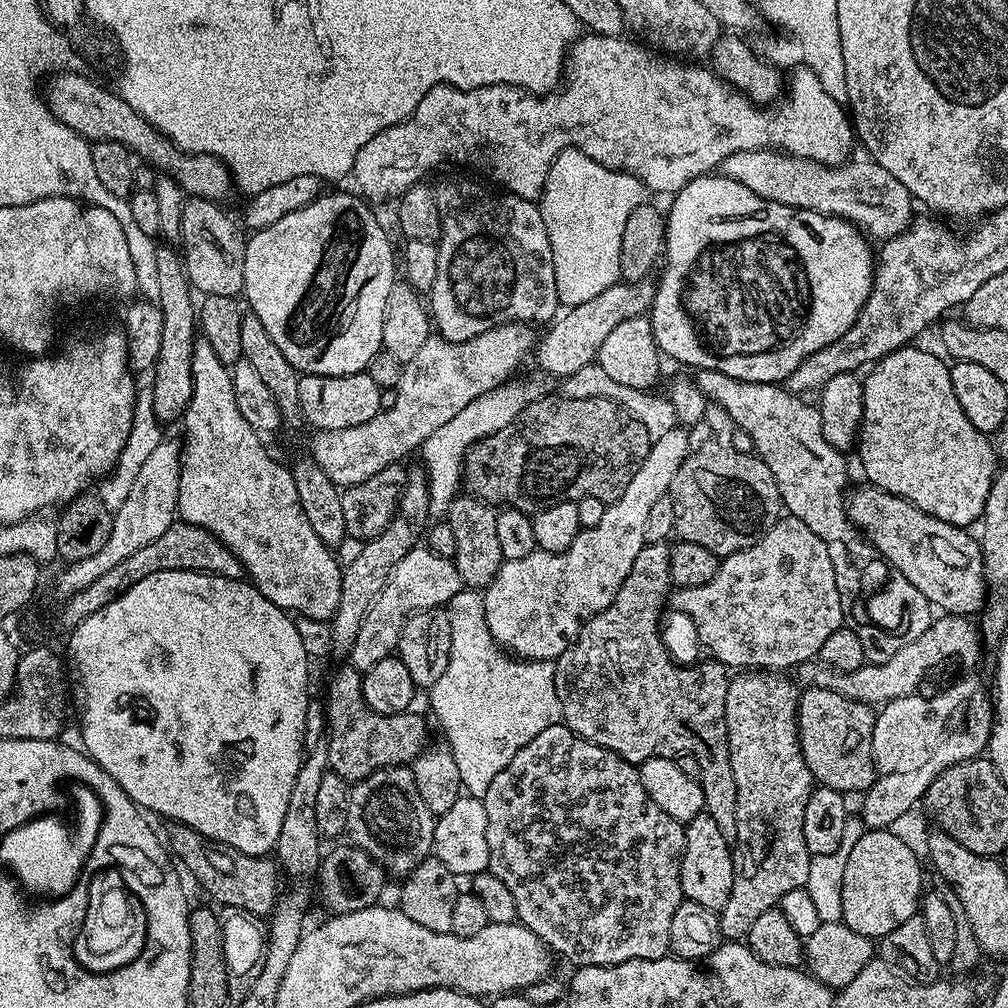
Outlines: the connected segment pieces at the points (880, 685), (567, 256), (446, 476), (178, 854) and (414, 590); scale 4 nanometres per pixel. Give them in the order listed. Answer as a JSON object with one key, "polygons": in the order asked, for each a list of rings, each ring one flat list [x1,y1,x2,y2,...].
{"polygons":[[[940,614,933,619,926,631,914,638,914,642,906,642,906,646,902,646,902,650,898,650,898,654,894,654,894,658,886,662,865,662,858,670,849,672,835,672,827,664,809,662,799,664,794,669,794,676,801,685,834,690,846,698,854,698,869,706,883,706,889,700,913,695,919,689,916,687,927,678,928,672,946,660,955,657,964,664,974,663,980,656,980,648,982,649,982,637,979,627,969,617]],[[563,148,550,166,550,174,544,183,539,206,542,222,546,222,546,234,550,238,550,250,554,258,554,282,561,305,573,308,590,298,598,298,602,290,610,290,620,280,620,251,622,230,626,230,626,218,634,214,639,204,645,203,646,192,641,180,632,179,619,168,607,168,594,158,585,156,578,148]],[[515,382,499,384,494,390,474,398,474,402,470,402,470,406,466,406,466,410,454,414,454,418,450,418,450,422,438,426,438,430,434,430,434,434,430,434,430,438,426,438,426,442,420,445,418,456,424,459,422,467,428,476,429,517,447,517,453,500,456,499,462,488,464,457,482,438,502,430,512,422,512,419,521,410,521,400,519,400,520,388]],[[172,822,167,827,166,847,175,863,185,873,188,871,218,903,225,904,225,909,247,912,257,918,267,917,271,913,282,892,282,872,275,859,268,856,247,856,230,846,208,840,198,834,198,830,185,824]],[[417,546,390,570,390,578,386,586,374,598,362,626,358,630,358,638,354,638,354,646,348,651,347,659,351,667,363,674,382,659,397,651,402,626,416,612,425,612,431,608,444,608,462,590,460,575,452,560,434,554,427,546]]]}

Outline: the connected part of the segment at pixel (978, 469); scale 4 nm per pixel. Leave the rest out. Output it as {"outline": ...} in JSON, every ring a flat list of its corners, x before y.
{"outline":[[905,346,883,356,863,377,864,413,860,423,858,453,864,476,873,488,881,488,906,502,918,506,950,526,967,529,984,515,986,498,998,471,996,452,985,433,980,432,966,418,958,397,954,395,954,385,950,383,949,365,943,364,932,352,917,346]]}

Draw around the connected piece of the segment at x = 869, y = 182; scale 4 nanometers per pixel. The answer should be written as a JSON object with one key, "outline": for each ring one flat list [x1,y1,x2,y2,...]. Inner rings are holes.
{"outline":[[763,148,730,154,730,158,726,158,723,162,722,172,734,182,742,182,746,190,754,190,754,194,758,194,758,198,763,200,849,220,873,241,883,242,901,236,914,219,912,213,914,201,911,194,906,190,906,186,902,186,902,182,898,182,898,178,894,178,894,174,882,170,882,166,878,166,871,158,856,159,852,158,845,163,829,166,820,164,816,160,804,160,801,156,790,156,786,152]]}

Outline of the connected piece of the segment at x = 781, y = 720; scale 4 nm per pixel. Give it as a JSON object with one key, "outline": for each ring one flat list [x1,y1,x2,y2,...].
{"outline":[[744,670,729,679,728,689,726,690,726,730,730,742,730,766,734,766,734,782,738,786,738,830,736,831,736,839,732,844,734,886,730,886,730,898,726,898,726,906,720,909,718,915,720,917,721,937,732,942,747,937,750,926,754,926,755,920,760,915,766,914,766,910,777,907,784,894,789,894,790,890,805,887,809,883,807,881,808,875,811,874,812,864,814,864,814,857,806,850,806,838,802,838,802,814,806,810,806,802,810,798,814,787,814,777,806,766,806,758,802,758,800,731,796,725,796,711,800,705,801,689,791,679,788,681,784,676,787,675,773,674,768,670]]}

